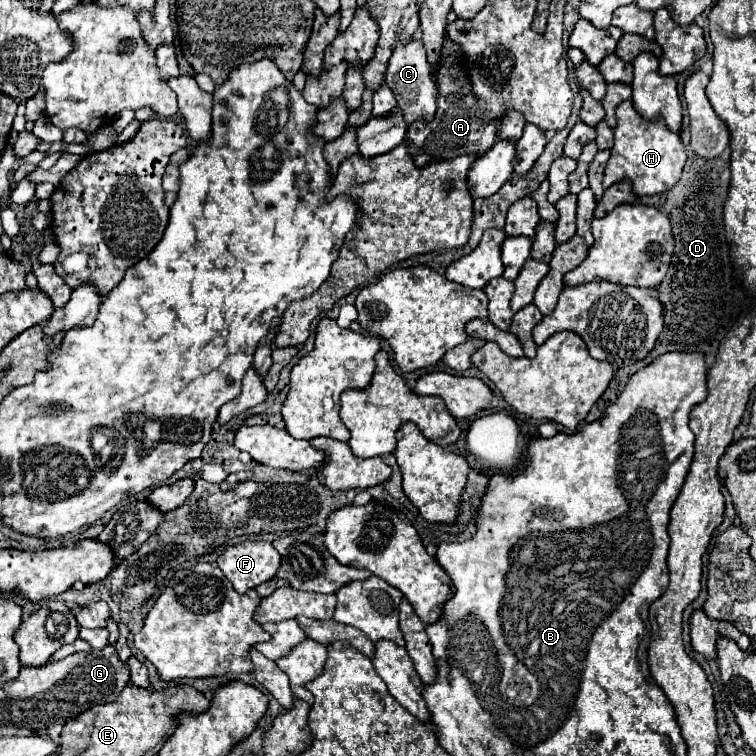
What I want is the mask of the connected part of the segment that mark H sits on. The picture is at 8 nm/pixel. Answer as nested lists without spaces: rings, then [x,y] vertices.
[[[630,100],[622,102],[616,108],[616,128],[614,128],[614,146],[610,150],[610,160],[604,170],[602,186],[608,188],[618,180],[628,178],[632,182],[632,192],[636,196],[660,194],[672,188],[682,174],[686,164],[686,150],[678,134],[670,132],[662,120],[644,120],[632,106]]]

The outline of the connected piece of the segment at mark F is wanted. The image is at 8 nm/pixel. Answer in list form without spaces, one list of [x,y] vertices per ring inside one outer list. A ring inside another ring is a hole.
[[[244,540],[240,544],[228,546],[216,560],[218,568],[232,582],[236,592],[268,582],[276,576],[280,566],[280,554],[270,542],[264,540]]]

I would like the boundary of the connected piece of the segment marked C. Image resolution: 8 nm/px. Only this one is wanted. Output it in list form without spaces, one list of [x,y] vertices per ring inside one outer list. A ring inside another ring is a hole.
[[[410,40],[406,44],[396,44],[392,50],[392,58],[386,68],[386,84],[394,92],[398,106],[404,112],[406,122],[418,120],[418,116],[424,116],[424,120],[432,120],[436,112],[436,86],[432,84],[432,68],[426,60],[426,52],[420,40]]]

